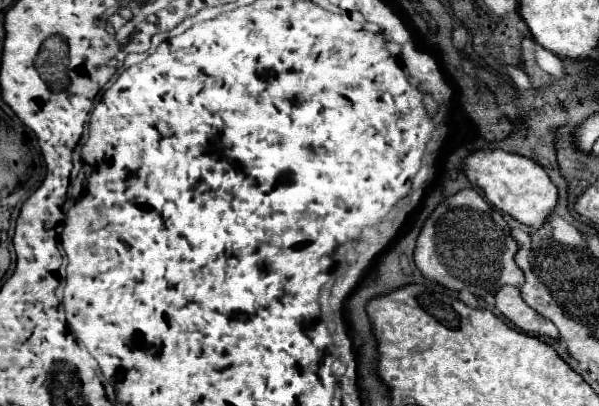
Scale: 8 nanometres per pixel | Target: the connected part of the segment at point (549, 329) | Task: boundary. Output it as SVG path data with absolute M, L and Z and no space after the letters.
M503 287L495 295L497 309L521 331L529 335L547 335L551 339L559 339L559 331L551 321L547 321L543 315L539 315L535 309L531 309L517 287Z

